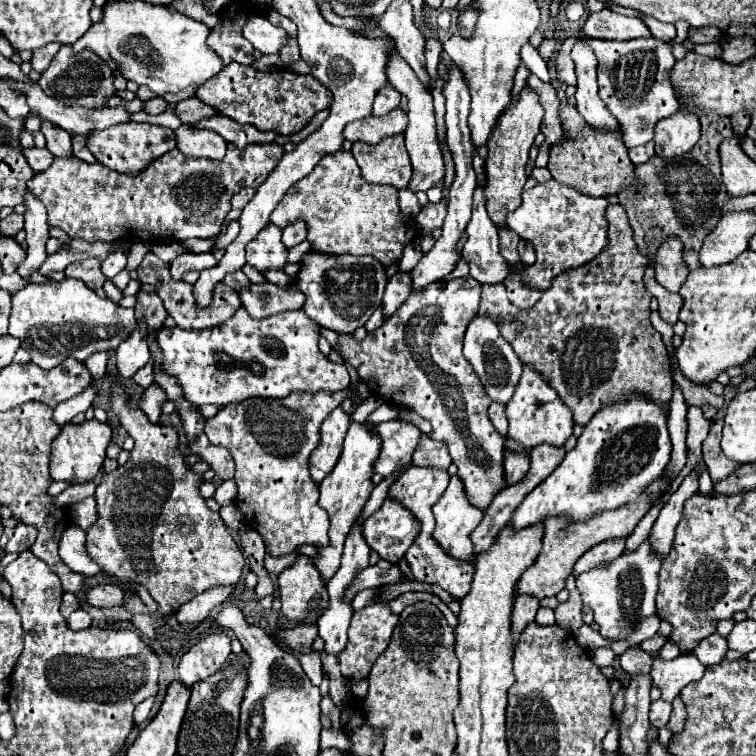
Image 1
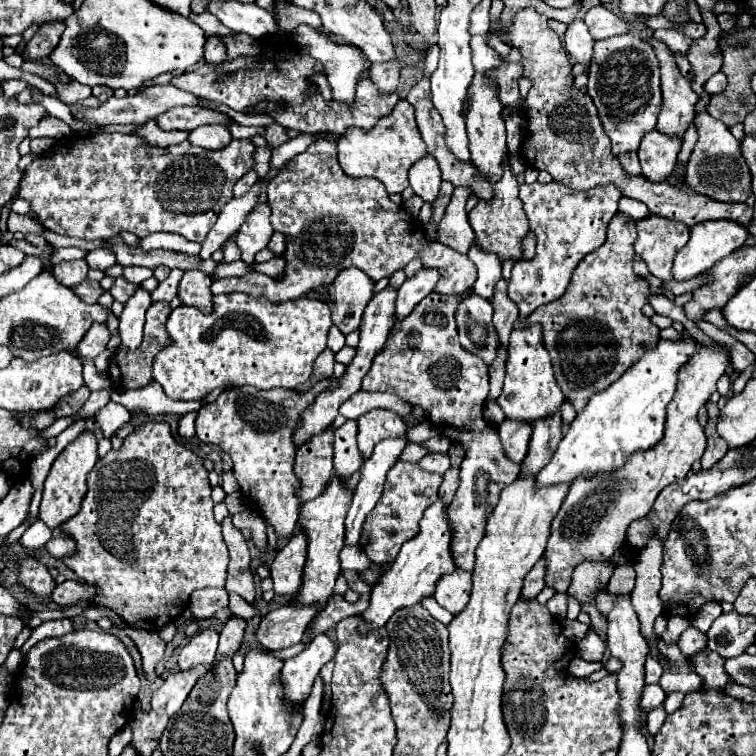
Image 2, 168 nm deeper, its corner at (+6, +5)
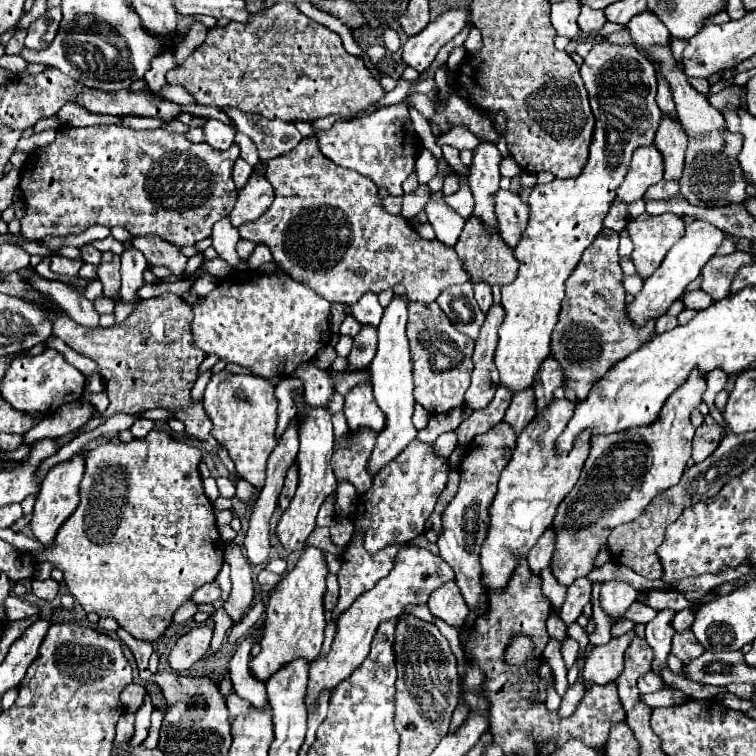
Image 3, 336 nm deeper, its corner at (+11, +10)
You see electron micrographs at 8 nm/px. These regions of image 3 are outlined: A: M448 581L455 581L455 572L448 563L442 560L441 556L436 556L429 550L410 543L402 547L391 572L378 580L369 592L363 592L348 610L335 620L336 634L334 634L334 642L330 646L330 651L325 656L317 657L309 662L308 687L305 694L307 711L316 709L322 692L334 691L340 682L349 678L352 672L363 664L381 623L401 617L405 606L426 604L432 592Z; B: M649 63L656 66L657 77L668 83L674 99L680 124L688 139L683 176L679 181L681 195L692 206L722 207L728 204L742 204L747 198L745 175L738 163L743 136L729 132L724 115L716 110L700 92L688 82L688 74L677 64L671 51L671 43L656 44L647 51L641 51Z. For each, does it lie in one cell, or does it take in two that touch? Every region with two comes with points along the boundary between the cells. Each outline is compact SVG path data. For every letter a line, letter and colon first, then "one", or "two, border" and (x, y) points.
A: one
B: one

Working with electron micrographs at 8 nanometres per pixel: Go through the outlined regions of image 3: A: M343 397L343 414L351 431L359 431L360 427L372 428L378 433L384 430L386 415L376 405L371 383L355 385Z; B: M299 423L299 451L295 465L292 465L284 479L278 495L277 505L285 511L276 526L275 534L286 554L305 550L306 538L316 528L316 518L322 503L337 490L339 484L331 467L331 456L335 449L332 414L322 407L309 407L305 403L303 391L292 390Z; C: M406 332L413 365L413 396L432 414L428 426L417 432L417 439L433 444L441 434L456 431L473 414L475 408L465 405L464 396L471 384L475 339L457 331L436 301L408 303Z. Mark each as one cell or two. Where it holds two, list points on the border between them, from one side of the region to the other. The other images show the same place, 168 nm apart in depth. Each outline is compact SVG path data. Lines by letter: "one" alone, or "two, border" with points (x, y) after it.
A: one
B: two, border (295, 465), (297, 470), (297, 486), (285, 511)
C: two, border (464, 405), (448, 410), (432, 415)

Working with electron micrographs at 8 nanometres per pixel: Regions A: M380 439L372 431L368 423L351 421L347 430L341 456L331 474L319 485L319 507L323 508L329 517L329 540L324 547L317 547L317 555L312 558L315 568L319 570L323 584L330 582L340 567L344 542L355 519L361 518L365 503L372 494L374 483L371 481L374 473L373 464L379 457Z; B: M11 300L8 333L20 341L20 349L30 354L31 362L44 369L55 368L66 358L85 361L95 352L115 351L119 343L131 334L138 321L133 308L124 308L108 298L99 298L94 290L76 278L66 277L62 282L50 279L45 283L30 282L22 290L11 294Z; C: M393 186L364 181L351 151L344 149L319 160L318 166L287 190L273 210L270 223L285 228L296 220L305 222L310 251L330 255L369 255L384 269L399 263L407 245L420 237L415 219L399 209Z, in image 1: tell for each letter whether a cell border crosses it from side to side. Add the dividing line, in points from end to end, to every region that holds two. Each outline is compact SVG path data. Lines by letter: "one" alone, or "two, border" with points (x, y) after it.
A: one
B: one
C: one

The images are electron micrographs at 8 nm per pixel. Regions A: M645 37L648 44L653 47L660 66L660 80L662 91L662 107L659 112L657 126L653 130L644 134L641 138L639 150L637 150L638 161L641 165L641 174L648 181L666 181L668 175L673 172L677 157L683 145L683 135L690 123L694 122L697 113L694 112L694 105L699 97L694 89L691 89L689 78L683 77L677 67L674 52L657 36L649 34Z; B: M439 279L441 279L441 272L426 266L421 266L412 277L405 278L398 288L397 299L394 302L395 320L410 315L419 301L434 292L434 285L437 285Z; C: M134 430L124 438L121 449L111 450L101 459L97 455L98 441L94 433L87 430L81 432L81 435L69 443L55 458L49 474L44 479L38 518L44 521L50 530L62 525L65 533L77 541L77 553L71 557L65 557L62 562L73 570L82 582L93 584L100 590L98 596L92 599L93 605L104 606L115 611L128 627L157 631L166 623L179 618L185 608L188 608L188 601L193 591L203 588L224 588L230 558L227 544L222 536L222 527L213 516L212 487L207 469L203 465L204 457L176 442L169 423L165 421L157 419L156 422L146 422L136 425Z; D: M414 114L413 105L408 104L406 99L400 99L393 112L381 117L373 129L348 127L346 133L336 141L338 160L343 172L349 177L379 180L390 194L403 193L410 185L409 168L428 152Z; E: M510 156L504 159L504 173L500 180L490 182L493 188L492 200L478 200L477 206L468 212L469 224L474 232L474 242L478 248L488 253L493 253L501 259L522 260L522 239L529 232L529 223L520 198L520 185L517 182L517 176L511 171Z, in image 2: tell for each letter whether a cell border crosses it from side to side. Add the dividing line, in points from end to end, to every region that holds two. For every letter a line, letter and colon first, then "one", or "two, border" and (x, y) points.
A: two, border (655, 128), (667, 135), (676, 135), (681, 138)
B: one
C: two, border (99, 457), (87, 474), (85, 481), (87, 489), (79, 509), (61, 524)
D: one
E: one

